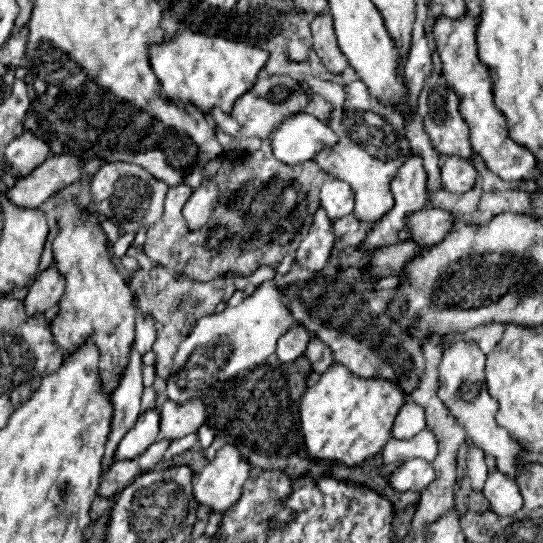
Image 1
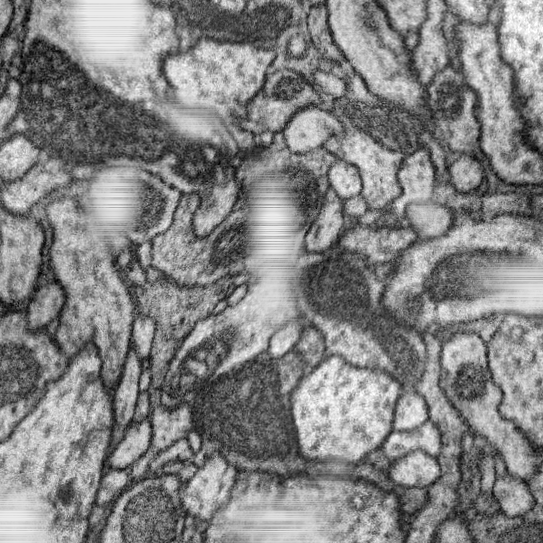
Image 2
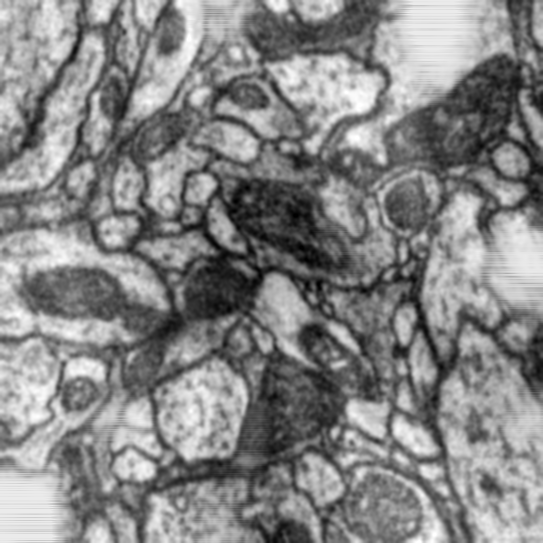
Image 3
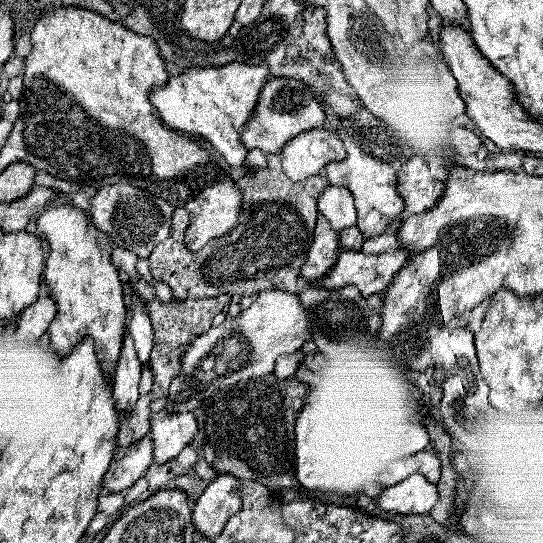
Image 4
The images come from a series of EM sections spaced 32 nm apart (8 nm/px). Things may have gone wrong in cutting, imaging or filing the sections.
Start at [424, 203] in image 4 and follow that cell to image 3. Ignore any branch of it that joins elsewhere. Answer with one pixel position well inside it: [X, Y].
[128, 184]

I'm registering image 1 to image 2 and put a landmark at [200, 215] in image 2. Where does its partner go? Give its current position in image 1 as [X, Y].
[187, 211]

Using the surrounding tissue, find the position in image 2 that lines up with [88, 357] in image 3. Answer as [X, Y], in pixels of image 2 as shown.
[460, 339]

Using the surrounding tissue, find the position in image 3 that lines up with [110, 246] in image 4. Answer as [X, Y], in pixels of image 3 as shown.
[428, 229]

